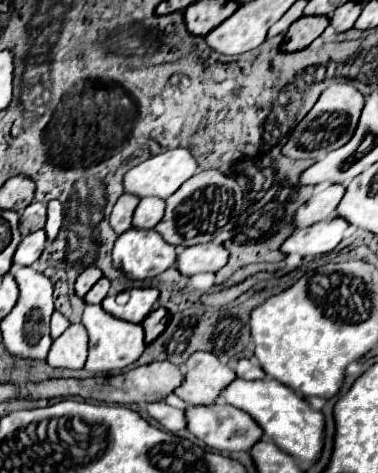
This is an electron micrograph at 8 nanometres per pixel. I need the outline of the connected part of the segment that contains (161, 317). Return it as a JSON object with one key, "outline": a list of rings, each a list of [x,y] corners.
{"outline":[[[164,307],[152,311],[152,313],[142,321],[142,327],[144,327],[144,331],[146,331],[146,343],[152,343],[152,341],[166,329],[168,321],[170,321],[170,313],[168,313]]]}

